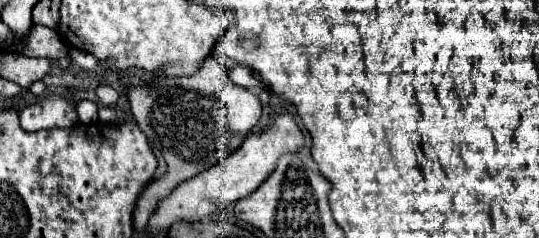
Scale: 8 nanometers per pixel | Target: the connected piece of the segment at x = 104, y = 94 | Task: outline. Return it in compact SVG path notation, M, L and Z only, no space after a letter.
M103 86L103 88L97 88L97 96L99 96L99 100L103 102L103 104L115 104L117 100L119 100L119 94L117 94L117 90L113 90L111 86Z

